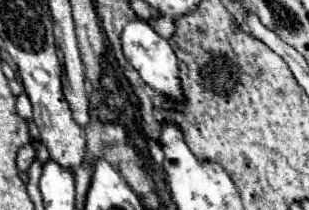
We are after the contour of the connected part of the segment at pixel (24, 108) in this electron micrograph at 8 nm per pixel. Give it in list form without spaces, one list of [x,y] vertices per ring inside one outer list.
[[[22,92],[20,96],[16,96],[16,112],[24,118],[24,120],[28,120],[28,118],[32,118],[32,108],[30,108],[30,100],[28,100],[28,96]]]

